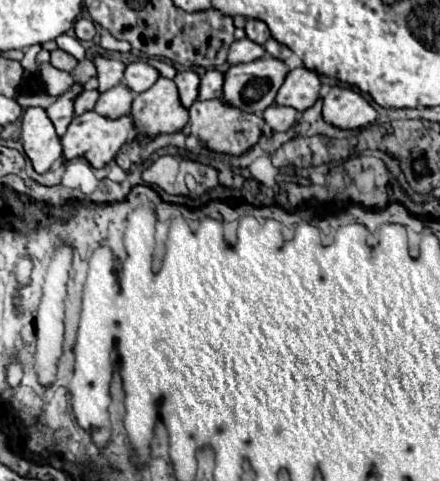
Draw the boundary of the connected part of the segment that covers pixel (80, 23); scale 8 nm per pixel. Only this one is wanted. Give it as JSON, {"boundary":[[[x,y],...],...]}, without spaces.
{"boundary":[[[82,17],[75,22],[74,30],[79,40],[92,40],[96,34],[93,21]]]}

